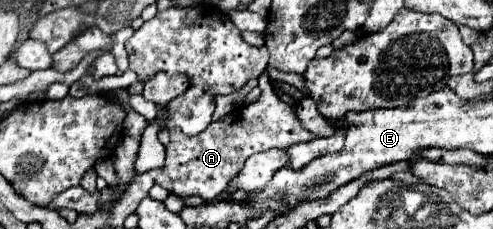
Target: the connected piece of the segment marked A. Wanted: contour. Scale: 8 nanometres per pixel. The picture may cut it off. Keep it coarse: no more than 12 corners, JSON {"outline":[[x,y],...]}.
{"outline":[[268,86],[198,136],[172,128],[156,184],[214,200],[252,154],[314,134]]}

